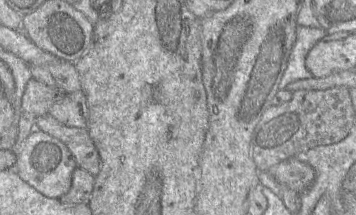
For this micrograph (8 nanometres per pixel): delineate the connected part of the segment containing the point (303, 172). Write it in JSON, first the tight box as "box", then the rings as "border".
{"box":[267,157,315,193],"border":[[[295,157],[273,165],[267,172],[278,183],[298,193],[307,190],[315,180],[315,170],[313,167],[297,160]]]}

